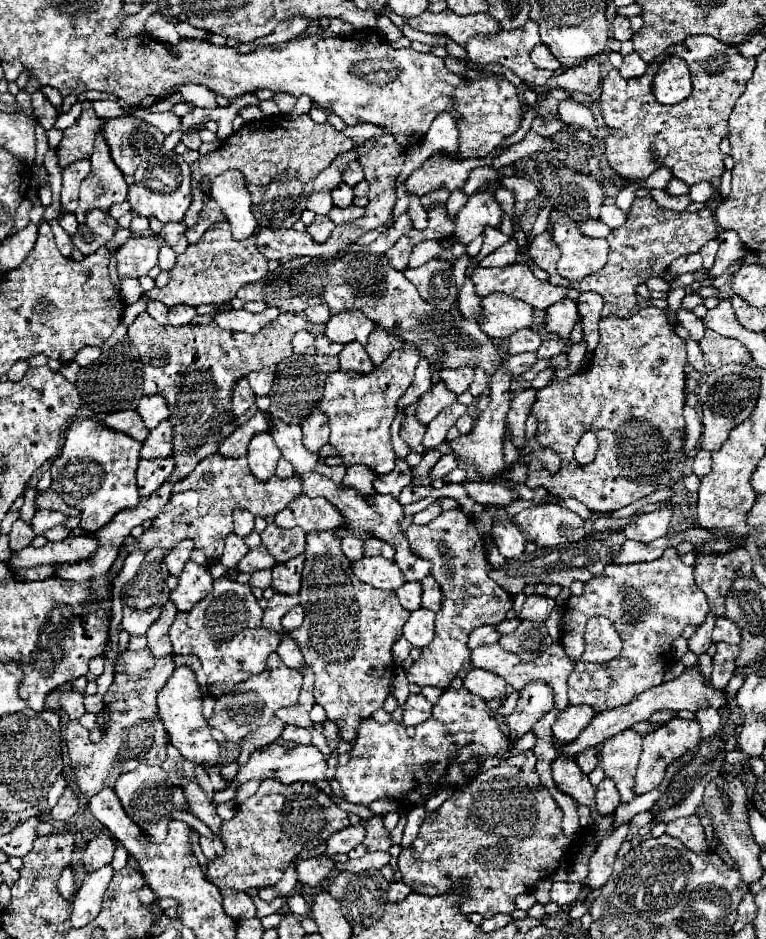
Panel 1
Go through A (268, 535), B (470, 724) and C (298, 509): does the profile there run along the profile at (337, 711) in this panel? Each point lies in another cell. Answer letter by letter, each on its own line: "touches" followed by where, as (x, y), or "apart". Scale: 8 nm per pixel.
A: touches (305, 543)
B: touches (359, 723)
C: touches (320, 531)

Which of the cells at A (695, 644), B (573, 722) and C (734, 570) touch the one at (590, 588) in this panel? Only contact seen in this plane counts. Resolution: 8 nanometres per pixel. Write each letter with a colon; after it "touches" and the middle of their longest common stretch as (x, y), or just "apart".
A: touches (704, 620)
B: touches (583, 704)
C: touches (701, 589)

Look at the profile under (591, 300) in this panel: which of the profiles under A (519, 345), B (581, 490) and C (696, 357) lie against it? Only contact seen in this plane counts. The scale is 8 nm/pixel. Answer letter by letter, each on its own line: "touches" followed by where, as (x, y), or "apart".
A: apart
B: touches (598, 338)
C: apart

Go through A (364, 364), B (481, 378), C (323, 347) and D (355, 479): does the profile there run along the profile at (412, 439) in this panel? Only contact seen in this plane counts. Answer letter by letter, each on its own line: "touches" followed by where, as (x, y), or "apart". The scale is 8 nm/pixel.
A: apart
B: apart
C: apart
D: apart

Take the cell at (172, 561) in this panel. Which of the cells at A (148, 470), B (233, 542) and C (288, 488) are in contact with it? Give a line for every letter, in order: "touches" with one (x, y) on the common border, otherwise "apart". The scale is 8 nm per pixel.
A: apart
B: apart
C: touches (182, 540)

